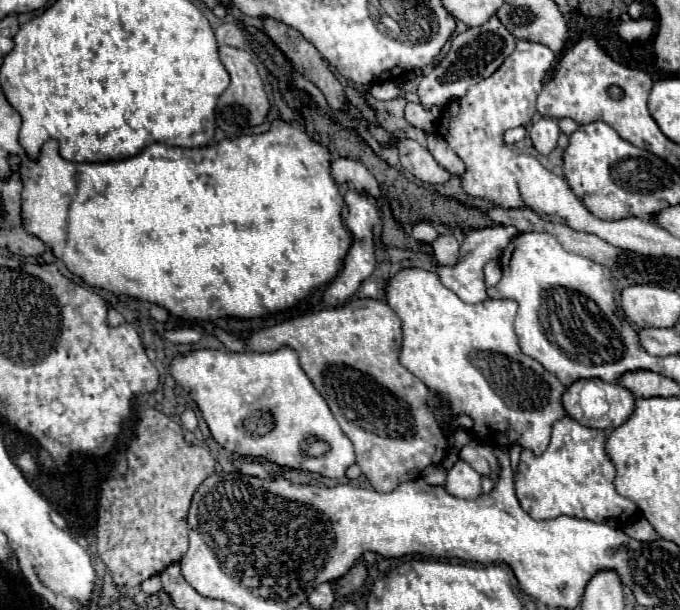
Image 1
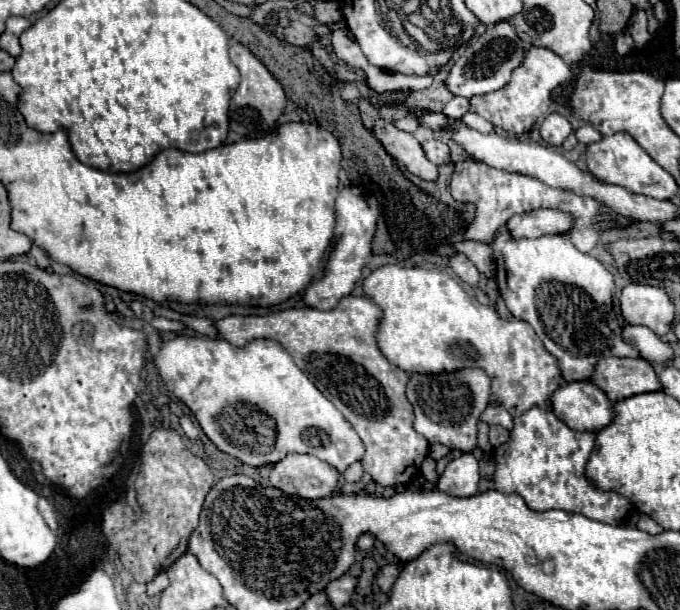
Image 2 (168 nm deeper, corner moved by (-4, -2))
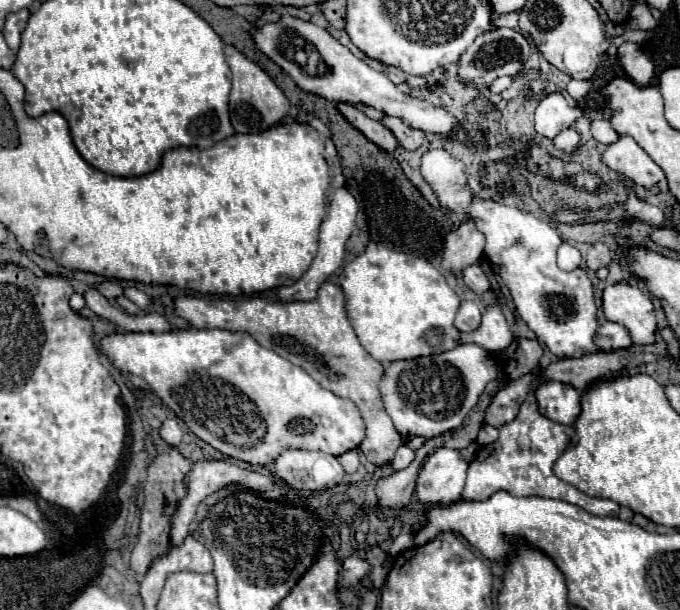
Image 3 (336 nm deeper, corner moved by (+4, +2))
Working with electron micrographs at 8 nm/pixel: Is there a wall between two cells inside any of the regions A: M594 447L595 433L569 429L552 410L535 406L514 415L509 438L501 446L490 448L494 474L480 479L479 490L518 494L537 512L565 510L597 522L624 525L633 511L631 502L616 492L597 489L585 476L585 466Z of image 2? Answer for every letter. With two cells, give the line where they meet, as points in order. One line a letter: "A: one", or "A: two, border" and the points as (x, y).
A: one

